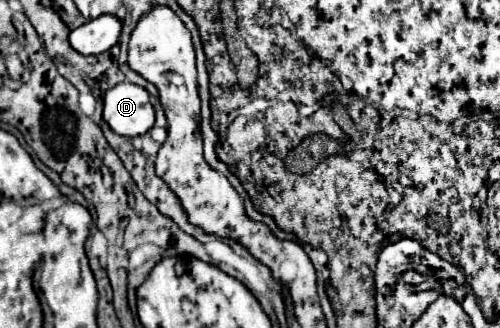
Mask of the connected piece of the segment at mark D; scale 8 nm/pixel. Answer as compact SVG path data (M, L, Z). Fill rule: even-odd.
M123 81L105 93L103 119L117 135L137 137L153 127L155 109L143 87Z

